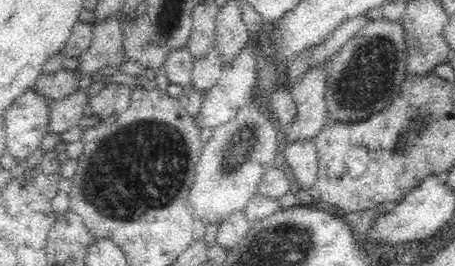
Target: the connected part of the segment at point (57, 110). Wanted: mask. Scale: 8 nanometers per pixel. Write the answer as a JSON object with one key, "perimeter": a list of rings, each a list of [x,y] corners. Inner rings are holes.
{"perimeter":[[[76,91],[62,100],[47,103],[47,134],[62,134],[65,130],[77,126],[77,121],[83,118],[84,106],[88,102],[88,95]]]}

